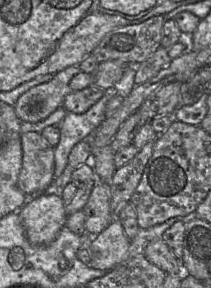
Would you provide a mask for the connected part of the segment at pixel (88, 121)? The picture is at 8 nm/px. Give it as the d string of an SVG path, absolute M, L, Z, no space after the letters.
M105 91L103 97L84 113L77 114L67 111L63 120L56 125L60 130L60 140L54 148L54 178L44 193L62 197L64 187L60 186L61 175L68 165L69 154L78 142L86 140L89 134L105 119L105 109L109 97L110 92Z

